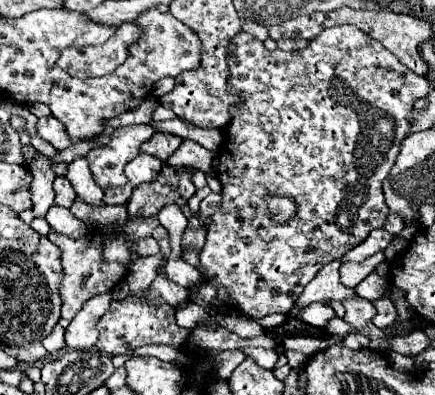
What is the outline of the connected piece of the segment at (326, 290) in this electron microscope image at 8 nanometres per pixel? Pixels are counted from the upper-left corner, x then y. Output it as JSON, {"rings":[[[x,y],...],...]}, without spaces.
{"rings":[[[332,261],[326,267],[322,267],[316,279],[302,291],[302,295],[298,297],[298,303],[306,307],[314,301],[346,301],[346,299],[358,297],[354,289],[342,285],[340,273],[338,273],[341,265],[341,261]]]}

